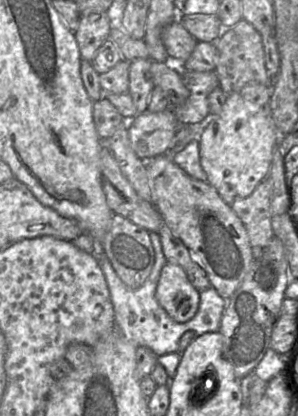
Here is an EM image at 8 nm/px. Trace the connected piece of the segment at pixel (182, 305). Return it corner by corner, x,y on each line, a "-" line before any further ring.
166,262
161,270
155,296
160,306
178,323
191,320
200,302
200,292
191,284
185,271
171,262

